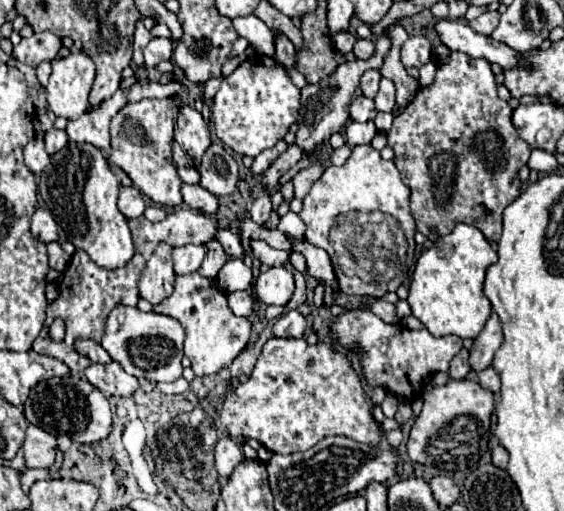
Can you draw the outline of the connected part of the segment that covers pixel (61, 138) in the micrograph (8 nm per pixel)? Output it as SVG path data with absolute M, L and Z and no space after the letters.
M51 128L45 132L45 150L47 154L55 154L59 152L65 144L67 144L67 132L65 130L57 130L57 128Z

